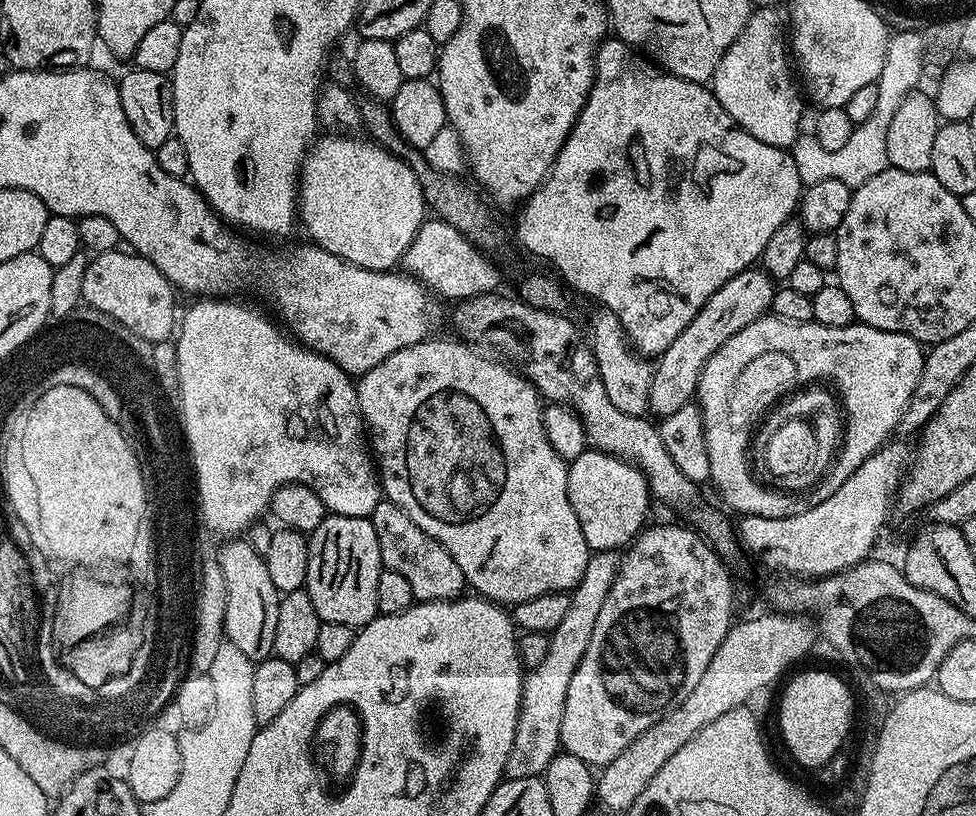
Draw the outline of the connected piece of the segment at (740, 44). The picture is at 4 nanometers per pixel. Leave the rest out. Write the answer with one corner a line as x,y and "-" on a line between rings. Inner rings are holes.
756,8
753,11
742,34
738,34
730,50
722,54
722,62
718,62
714,70
710,87
722,110
726,110
742,130
758,138
758,142
791,149
792,143
802,134
800,119
804,116
805,101
790,67
786,24
780,21
778,13
776,8

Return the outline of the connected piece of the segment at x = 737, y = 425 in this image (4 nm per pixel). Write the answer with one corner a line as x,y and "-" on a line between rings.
765,314
750,322
750,326
738,330
734,338
727,340
708,359
696,387
695,399
704,419
706,448
710,454
711,483
716,484
721,498
734,511
740,512
741,517
782,518
780,512
796,514
796,508
804,508
804,504
772,504
772,492
760,492
760,488
756,488
752,480
748,480
748,472
744,472
744,440
748,440
748,434
752,431
752,404
756,404
758,392
774,394
774,386
778,388
784,378
788,378
790,384
790,374
792,378
807,379
811,382
820,382
823,376
829,376
830,379
836,380
835,391
842,401
846,418
852,421
852,428
864,428
864,432
856,432
856,436
868,436
868,428
889,428
895,433
900,427
906,402
910,402
910,394
914,394
914,386
918,386
925,355
925,349
912,336
878,330
874,326
859,322
835,328
815,322
795,324
779,320
771,314

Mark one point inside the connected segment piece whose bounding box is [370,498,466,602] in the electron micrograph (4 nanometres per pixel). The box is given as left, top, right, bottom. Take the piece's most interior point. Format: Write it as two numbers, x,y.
404,548

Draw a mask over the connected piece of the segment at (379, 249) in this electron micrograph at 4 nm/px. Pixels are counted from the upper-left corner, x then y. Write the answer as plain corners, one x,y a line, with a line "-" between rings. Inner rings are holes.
324,134
309,147
304,164
300,167
298,220
302,228
304,224
308,231
307,239
322,250
354,266
386,272
395,269
403,261
410,242
414,242
424,224
426,205
422,186
414,170
410,170
410,166
399,156
386,151
371,139
356,138
352,134

